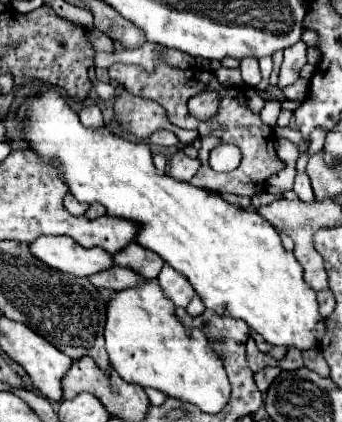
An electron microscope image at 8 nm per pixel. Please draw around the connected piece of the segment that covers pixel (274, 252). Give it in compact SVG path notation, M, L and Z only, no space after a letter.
M56 89L28 99L20 107L16 119L26 129L26 139L42 161L60 161L58 173L62 175L62 179L66 179L70 193L78 201L102 203L108 215L138 221L140 233L136 241L142 247L158 253L168 265L188 277L208 309L216 311L218 315L230 315L234 319L246 321L248 327L260 333L270 345L308 351L320 343L322 335L326 333L326 325L318 311L316 291L306 285L302 277L302 265L290 251L282 247L278 231L274 231L270 223L266 223L258 213L244 211L236 205L226 203L216 191L172 181L170 175L160 177L156 173L152 153L146 143L132 143L124 137L114 135L108 127L102 127L98 131L86 129L80 123L80 117L68 107L66 97L62 97Z

